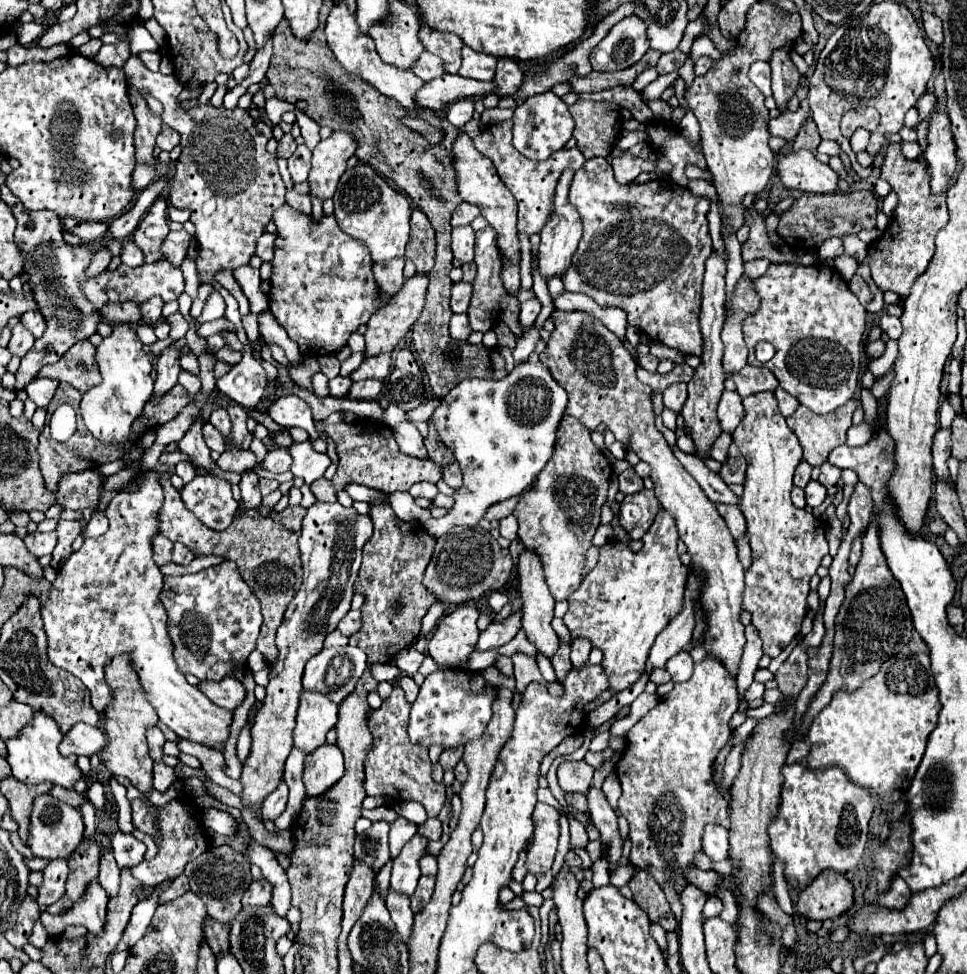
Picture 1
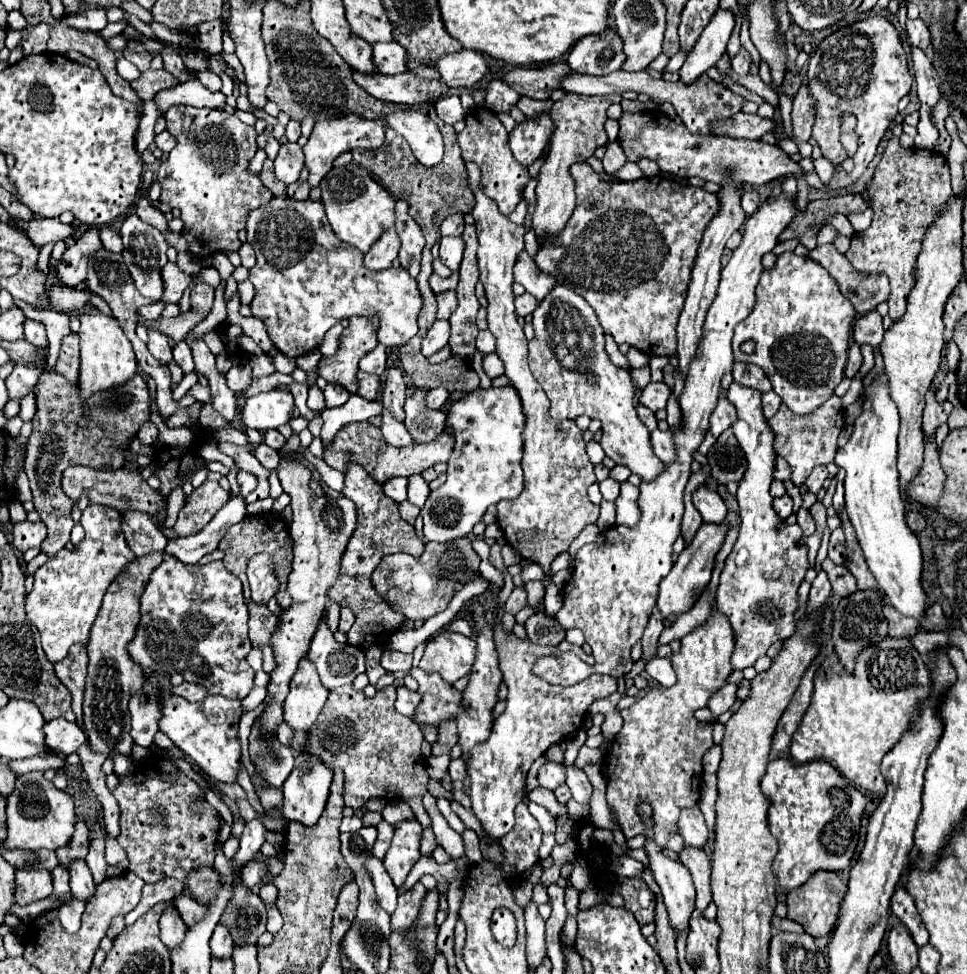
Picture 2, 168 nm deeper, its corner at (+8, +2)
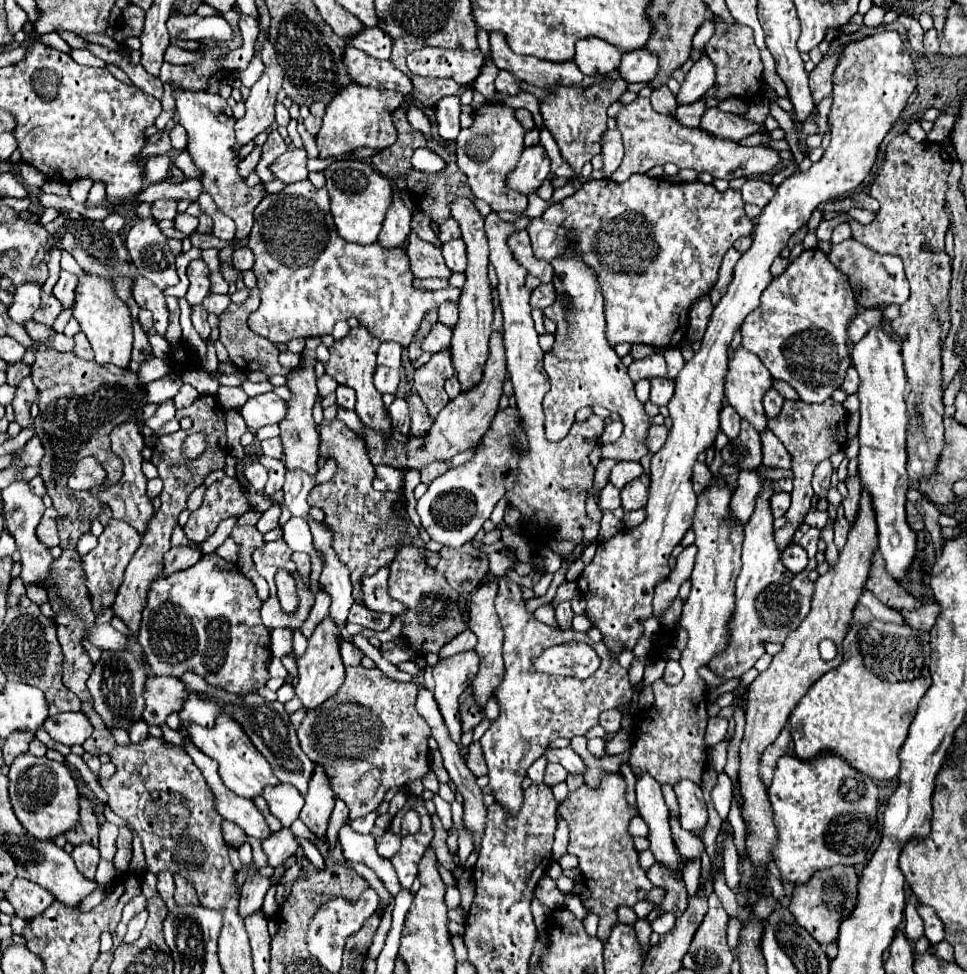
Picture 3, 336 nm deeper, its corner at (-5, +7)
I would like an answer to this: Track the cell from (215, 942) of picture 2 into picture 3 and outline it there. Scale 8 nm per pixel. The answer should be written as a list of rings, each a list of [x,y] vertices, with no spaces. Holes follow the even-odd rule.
[[[259,873],[247,877],[247,881],[241,887],[241,901],[239,901],[239,915],[243,915],[243,919],[253,911],[261,909],[263,897],[269,887],[271,887],[271,881]]]

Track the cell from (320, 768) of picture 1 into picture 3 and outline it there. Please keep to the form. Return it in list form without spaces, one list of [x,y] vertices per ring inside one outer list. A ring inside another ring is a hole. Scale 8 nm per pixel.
[[[315,767],[315,775],[311,777],[309,791],[305,795],[305,807],[301,811],[301,821],[309,827],[313,835],[325,837],[333,805],[335,795],[331,791],[331,785],[327,783],[327,775],[323,775],[321,767]]]

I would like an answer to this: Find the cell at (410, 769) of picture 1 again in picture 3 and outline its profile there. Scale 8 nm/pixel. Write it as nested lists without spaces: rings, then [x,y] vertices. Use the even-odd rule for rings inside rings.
[[[355,665],[347,667],[347,677],[339,691],[319,707],[309,709],[301,721],[297,729],[301,749],[313,763],[325,769],[335,797],[345,801],[349,809],[349,819],[357,819],[369,811],[375,811],[391,787],[403,787],[413,779],[421,779],[431,769],[427,747],[431,729],[415,709],[417,693],[419,687],[413,681],[399,683],[389,679],[377,667],[365,669],[363,665]]]

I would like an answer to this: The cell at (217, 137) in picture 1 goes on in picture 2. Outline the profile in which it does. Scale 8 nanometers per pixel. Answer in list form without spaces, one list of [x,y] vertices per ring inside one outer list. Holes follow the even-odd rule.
[[[172,106],[166,112],[168,130],[176,138],[176,146],[170,150],[166,162],[160,164],[158,182],[162,186],[160,202],[168,204],[170,208],[180,208],[184,230],[182,236],[186,238],[188,232],[194,234],[194,244],[204,248],[204,256],[212,256],[218,252],[238,252],[242,242],[238,240],[238,232],[246,228],[246,220],[252,208],[260,208],[268,204],[274,194],[262,184],[258,174],[248,170],[250,160],[256,154],[256,128],[244,124],[236,114],[228,114],[226,110],[212,110],[212,108],[194,108],[194,106]]]

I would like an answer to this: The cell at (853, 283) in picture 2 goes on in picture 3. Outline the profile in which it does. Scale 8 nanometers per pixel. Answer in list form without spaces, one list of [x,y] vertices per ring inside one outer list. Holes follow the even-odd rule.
[[[847,239],[847,241],[831,247],[829,261],[849,277],[849,283],[853,287],[857,303],[865,309],[885,307],[891,303],[901,305],[909,297],[909,287],[907,287],[907,279],[903,273],[903,263],[895,255],[879,255],[877,251],[857,243],[855,239]]]

